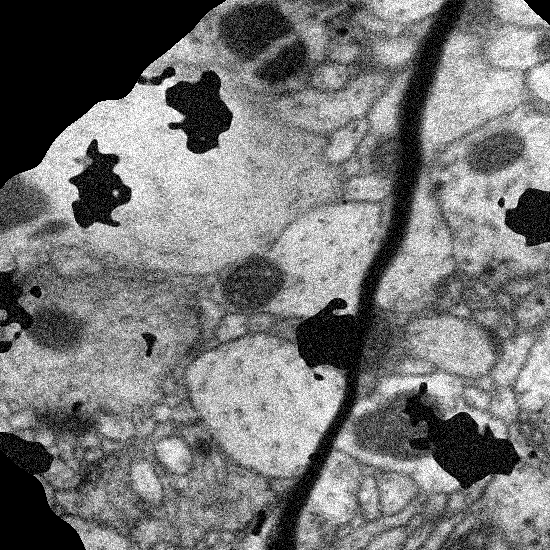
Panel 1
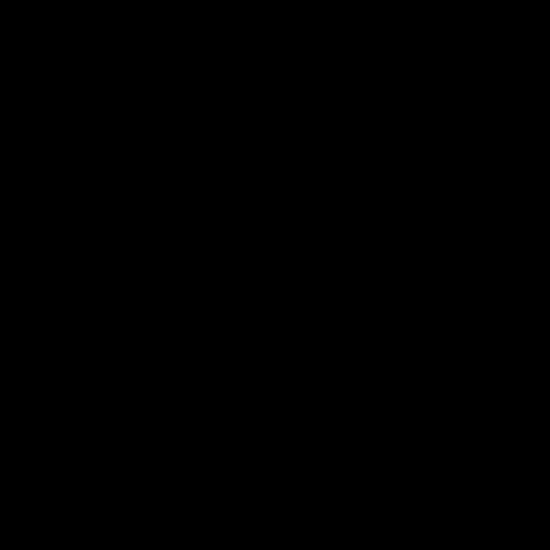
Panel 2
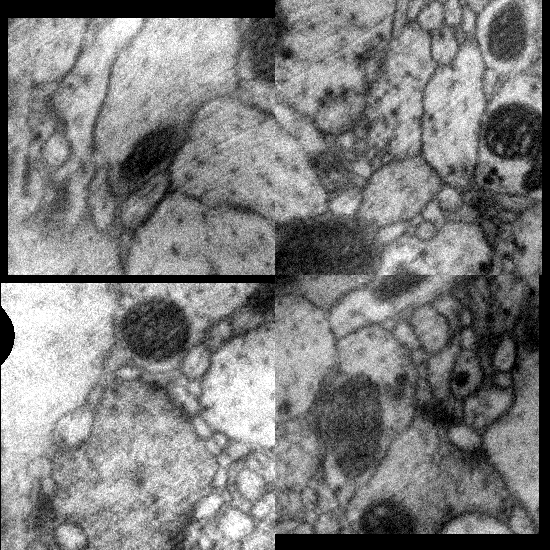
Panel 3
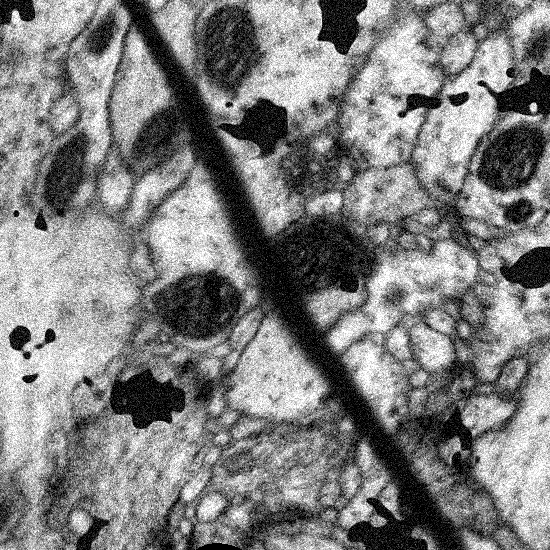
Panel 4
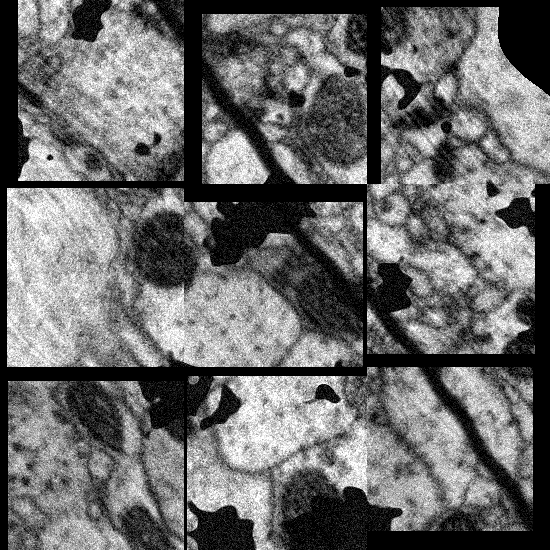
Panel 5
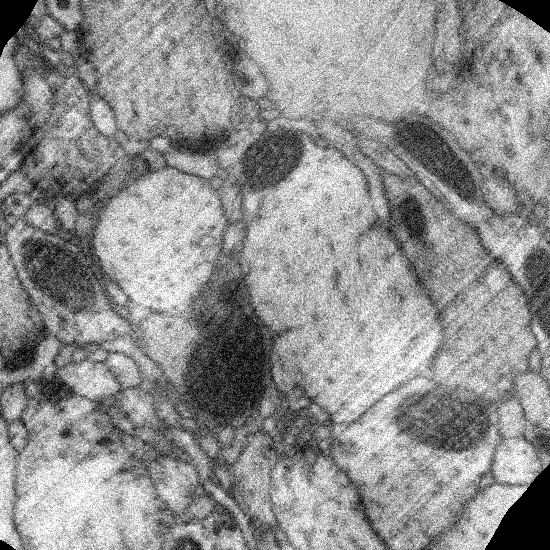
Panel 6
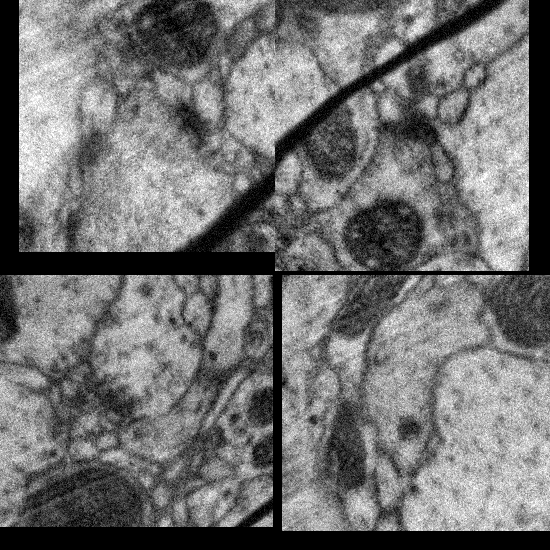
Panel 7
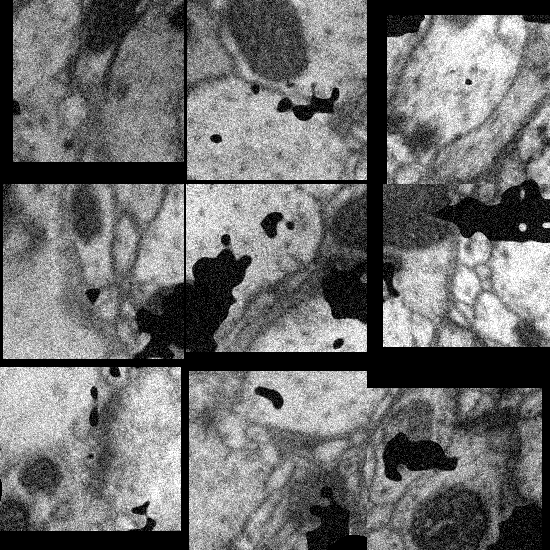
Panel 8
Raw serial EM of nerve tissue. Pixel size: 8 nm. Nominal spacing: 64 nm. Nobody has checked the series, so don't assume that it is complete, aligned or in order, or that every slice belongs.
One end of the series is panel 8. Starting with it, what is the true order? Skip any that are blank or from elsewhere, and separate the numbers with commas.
8, 7, 6, 5, 4, 3, 1

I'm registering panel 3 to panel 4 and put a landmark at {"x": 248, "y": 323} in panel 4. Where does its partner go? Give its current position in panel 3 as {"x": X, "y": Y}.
{"x": 196, "y": 354}

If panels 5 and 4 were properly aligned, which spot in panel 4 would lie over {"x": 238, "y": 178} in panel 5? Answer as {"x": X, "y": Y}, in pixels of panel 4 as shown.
{"x": 268, "y": 363}

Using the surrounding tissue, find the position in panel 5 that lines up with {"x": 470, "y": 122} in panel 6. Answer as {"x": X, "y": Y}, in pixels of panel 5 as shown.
{"x": 47, "y": 424}

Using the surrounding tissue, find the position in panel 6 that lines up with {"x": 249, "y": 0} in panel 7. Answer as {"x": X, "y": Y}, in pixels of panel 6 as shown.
{"x": 260, "y": 226}

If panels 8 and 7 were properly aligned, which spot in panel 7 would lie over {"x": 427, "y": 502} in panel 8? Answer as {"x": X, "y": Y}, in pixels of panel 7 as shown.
{"x": 365, "y": 207}

